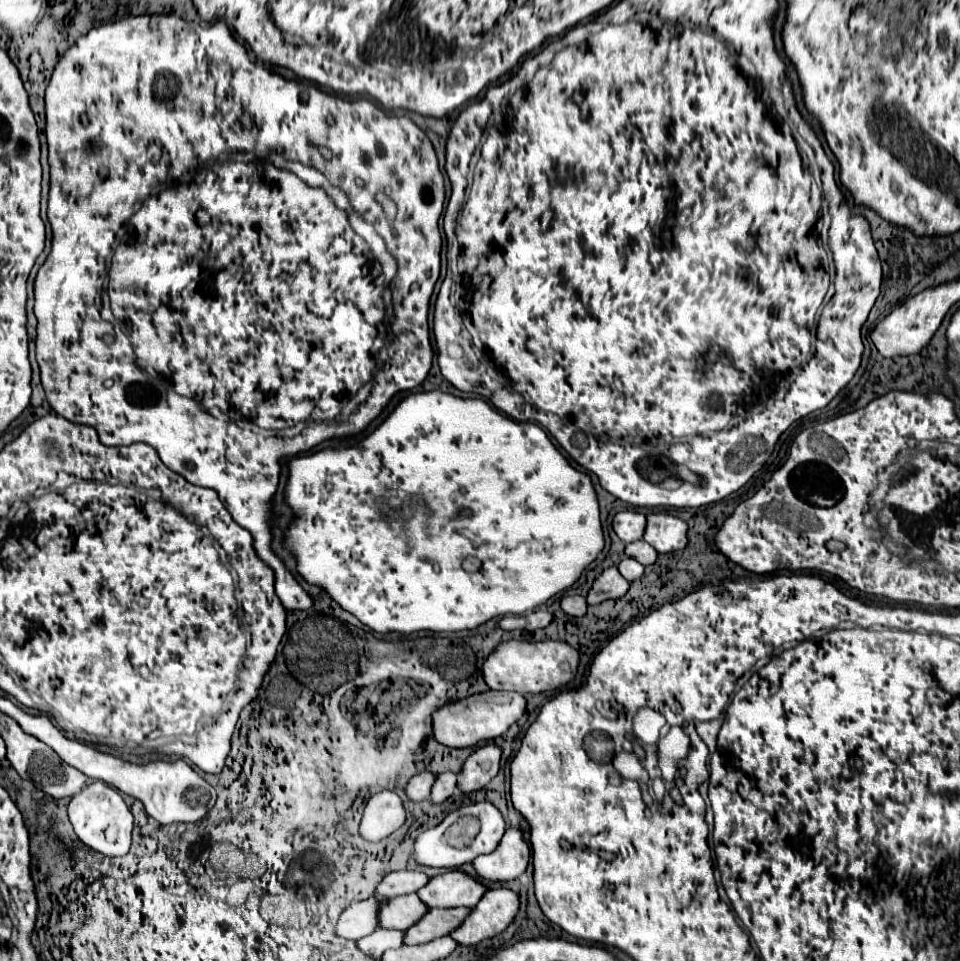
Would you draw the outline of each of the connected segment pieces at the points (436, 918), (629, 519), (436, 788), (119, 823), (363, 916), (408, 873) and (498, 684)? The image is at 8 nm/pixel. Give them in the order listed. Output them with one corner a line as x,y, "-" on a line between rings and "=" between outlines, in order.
434,908
428,910
412,928
404,934
404,944
424,944
434,938
446,936
452,928
458,928
468,916
468,908
=
624,510
618,512
612,518
612,528
618,534
618,538
622,542
636,542
642,540
644,536
644,528
646,528
646,516
634,510
=
444,772
444,774
436,776
436,780
434,780
430,800
432,800
432,804
442,804
450,796
454,796
454,792
456,792
456,774
=
92,782
84,786
68,804
68,818
74,826
74,832
82,844
104,854
104,856
124,856
130,850
134,818
122,796
106,786
104,782
=
368,898
364,902
356,902
348,906
336,922
336,928
334,928
336,936
346,938
346,940
358,940
374,932
378,928
376,912
378,912
380,902
382,898
=
400,870
400,872
390,872
386,874
378,888
376,888
376,896
382,898
392,898
392,896
400,896
400,894
412,894
416,890
420,890
430,878
422,872
414,872
414,870
=
508,640
496,646
490,656
482,664
482,676
490,690
514,690
518,694
536,694
546,690
556,690
568,684
576,676
578,668
578,650
574,650
566,642
528,642
524,640

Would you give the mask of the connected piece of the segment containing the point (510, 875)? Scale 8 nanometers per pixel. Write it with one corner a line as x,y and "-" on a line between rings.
510,826
500,840
498,848
490,854
478,856
474,866
474,876
482,884
498,884
498,882
510,882
516,880
528,866
530,860
530,848
522,838
522,832
518,826

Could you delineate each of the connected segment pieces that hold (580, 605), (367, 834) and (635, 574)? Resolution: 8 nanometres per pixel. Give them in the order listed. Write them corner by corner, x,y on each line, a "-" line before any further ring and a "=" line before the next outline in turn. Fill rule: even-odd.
564,596
560,600
560,608
570,616
584,616
586,614
586,598
584,596
=
382,790
374,794
366,808
360,822
360,836
368,842
380,842
388,838
392,832
396,832
406,820
406,812
402,806
402,800
390,792
=
624,558
620,564
618,564
618,570
620,570
620,574
622,576
626,576
626,580
638,580
640,576
642,576
642,572
644,572
644,566
640,566
636,560
632,560
632,558

